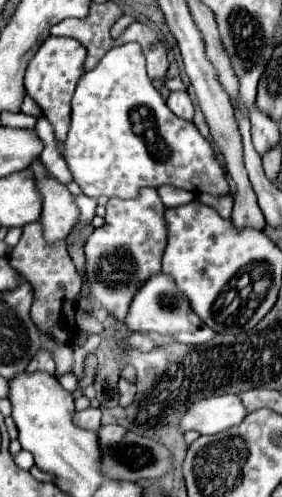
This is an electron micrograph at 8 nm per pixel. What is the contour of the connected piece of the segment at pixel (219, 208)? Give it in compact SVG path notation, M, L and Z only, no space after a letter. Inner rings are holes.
M199 195L199 201L201 201L203 205L213 207L223 219L229 219L229 217L231 217L231 209L233 209L233 199L231 199L231 197L229 197L229 199L225 199L225 197L215 199L215 197L211 197L211 195Z

